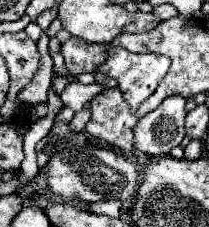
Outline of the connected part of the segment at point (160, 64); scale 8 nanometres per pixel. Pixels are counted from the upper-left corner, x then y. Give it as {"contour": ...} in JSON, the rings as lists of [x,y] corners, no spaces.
{"contour":[[[112,48],[100,72],[118,82],[124,98],[134,110],[156,90],[170,68],[170,58],[160,54],[132,54],[124,48]]]}

